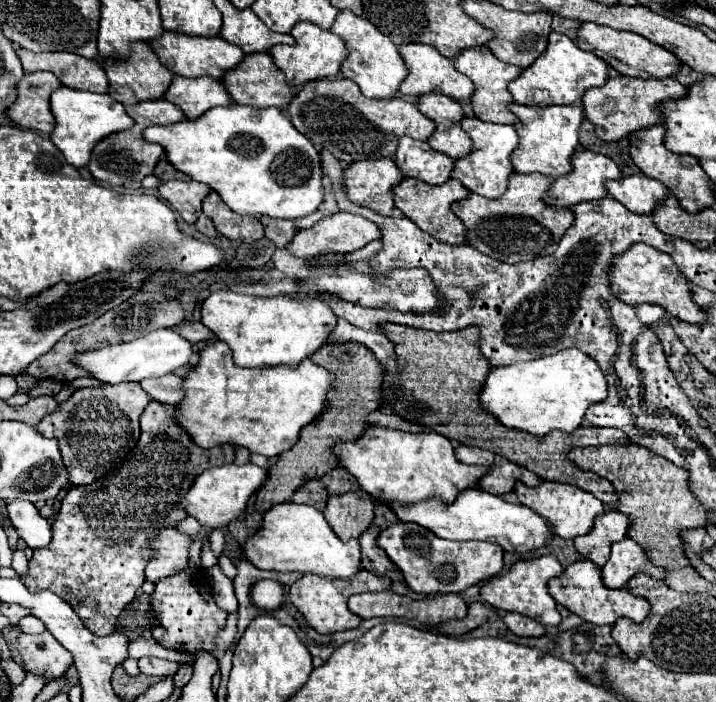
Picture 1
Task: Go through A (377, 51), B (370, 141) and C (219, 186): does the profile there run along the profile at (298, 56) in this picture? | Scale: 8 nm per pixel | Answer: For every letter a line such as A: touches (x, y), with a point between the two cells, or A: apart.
A: touches (345, 46)
B: touches (318, 79)
C: apart

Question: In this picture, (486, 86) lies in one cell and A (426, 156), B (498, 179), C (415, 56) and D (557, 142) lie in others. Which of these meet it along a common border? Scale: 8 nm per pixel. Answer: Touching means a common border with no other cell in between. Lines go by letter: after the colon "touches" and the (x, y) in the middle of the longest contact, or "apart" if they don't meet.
A: apart
B: touches (492, 122)
C: touches (465, 76)
D: touches (513, 113)

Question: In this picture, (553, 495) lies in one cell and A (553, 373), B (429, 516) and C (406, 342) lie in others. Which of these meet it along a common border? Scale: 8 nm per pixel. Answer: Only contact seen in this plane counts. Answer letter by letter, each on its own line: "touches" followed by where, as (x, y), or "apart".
A: apart
B: touches (541, 516)
C: touches (579, 488)

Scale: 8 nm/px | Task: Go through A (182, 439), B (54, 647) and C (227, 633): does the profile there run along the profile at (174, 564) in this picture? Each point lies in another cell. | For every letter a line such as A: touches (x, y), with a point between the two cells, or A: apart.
A: touches (151, 549)
B: apart
C: apart

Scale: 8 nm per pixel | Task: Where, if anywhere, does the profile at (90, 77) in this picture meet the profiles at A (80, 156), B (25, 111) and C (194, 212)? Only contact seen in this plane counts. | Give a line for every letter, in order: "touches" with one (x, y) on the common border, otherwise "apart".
A: touches (83, 90)
B: touches (49, 72)
C: apart

